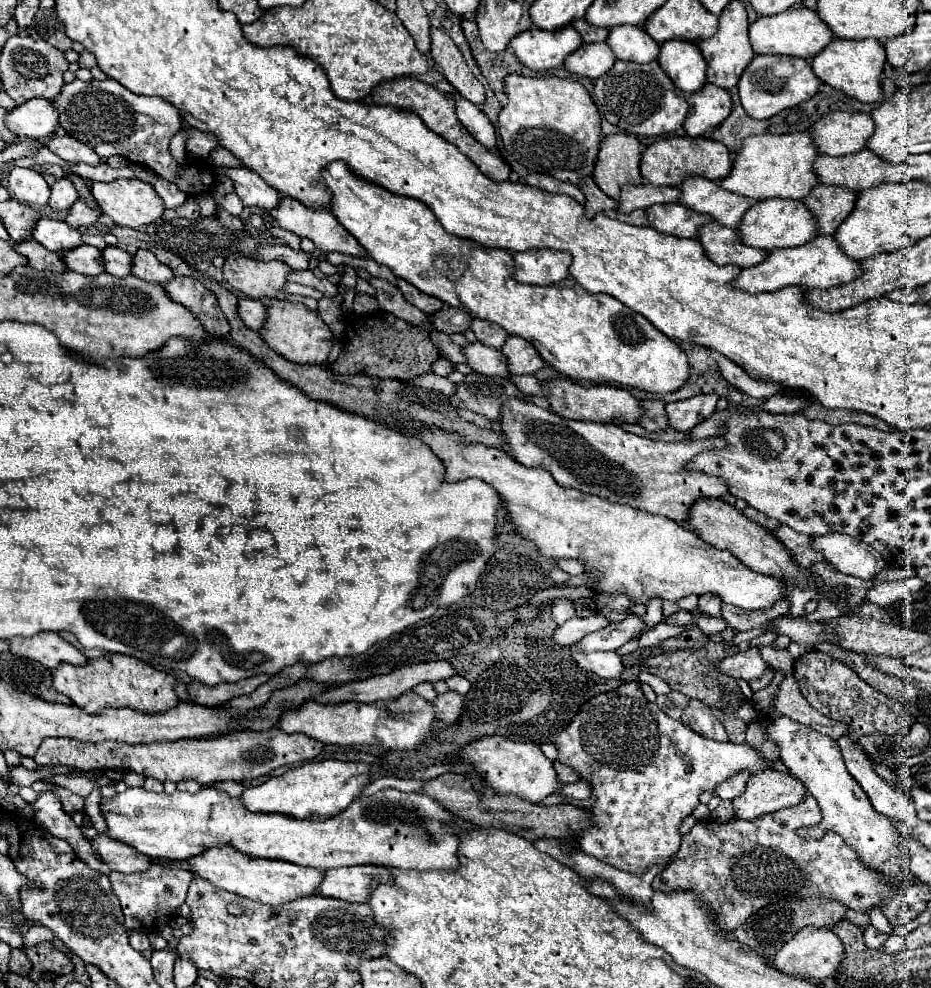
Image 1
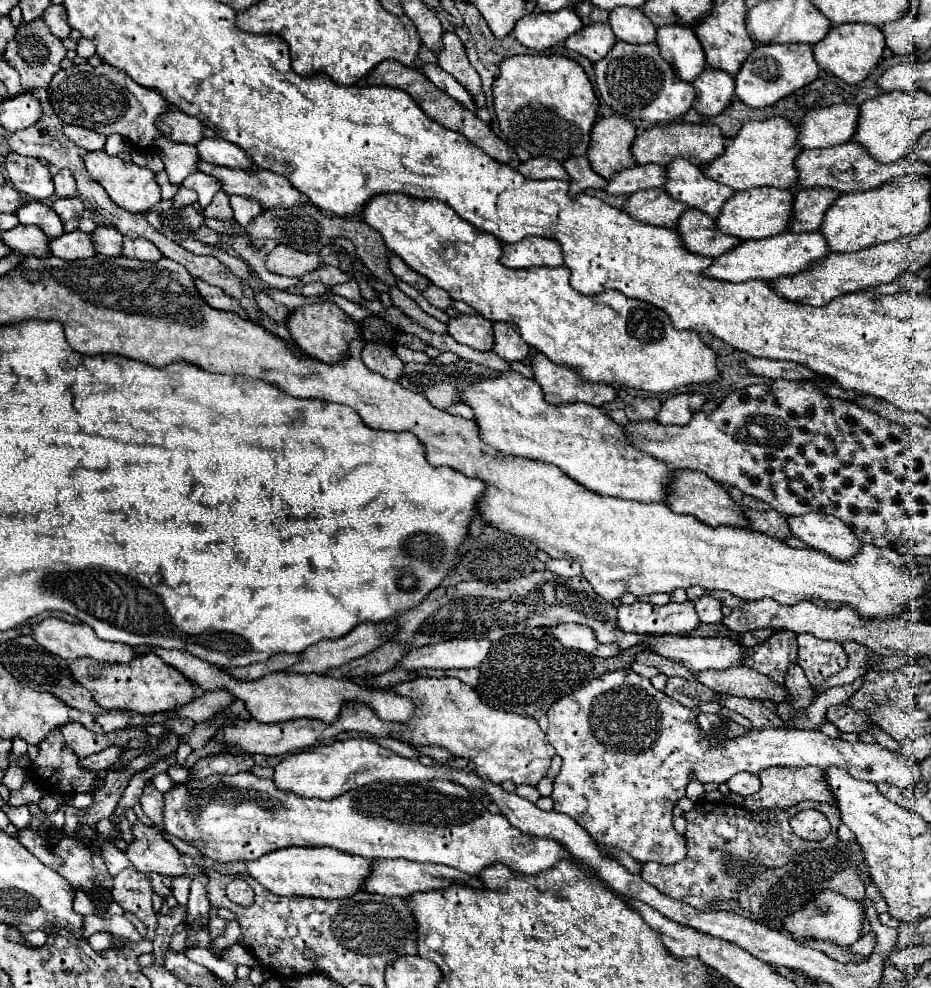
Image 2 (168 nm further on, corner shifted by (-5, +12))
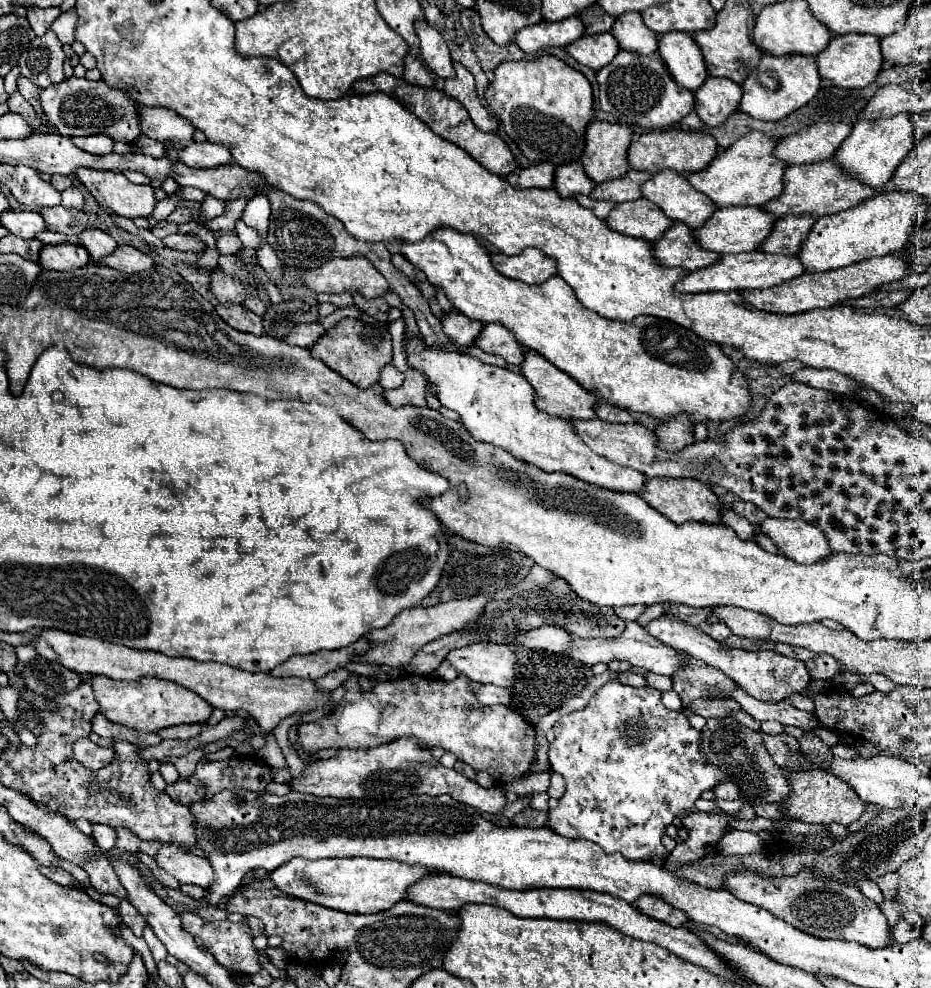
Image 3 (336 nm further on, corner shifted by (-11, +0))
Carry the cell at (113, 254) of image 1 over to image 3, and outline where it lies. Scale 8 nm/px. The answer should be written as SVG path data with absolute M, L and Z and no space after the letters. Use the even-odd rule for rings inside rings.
M95 228L79 234L79 244L83 244L87 248L87 252L91 254L91 260L95 264L99 264L105 256L113 254L113 250L117 248L117 242L113 236L109 236L103 230L95 230Z

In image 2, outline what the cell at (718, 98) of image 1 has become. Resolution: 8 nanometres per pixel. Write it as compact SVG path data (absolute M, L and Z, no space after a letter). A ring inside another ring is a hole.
M705 68L693 82L695 88L695 102L693 108L701 116L717 116L725 106L731 102L735 94L735 82L733 76L715 70L715 68Z

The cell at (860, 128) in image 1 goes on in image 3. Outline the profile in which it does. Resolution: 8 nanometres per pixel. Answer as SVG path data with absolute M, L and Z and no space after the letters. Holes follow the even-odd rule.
M817 122L779 140L773 154L787 164L813 164L829 160L835 156L835 150L845 142L851 130L851 124L847 122Z

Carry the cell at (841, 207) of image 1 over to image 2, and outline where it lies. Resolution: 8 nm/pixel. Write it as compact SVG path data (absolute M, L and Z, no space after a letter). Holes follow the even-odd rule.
M817 188L817 190L797 190L793 200L793 218L787 226L787 232L815 232L823 222L825 210L839 196L837 190Z

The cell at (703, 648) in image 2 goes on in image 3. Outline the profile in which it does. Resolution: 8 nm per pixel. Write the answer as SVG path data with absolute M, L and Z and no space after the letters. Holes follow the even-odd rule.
M635 620L633 622L627 622L627 628L625 632L619 636L619 638L591 638L591 640L581 640L581 638L575 638L573 640L573 648L567 652L569 656L581 660L583 664L587 666L595 666L599 662L607 664L611 660L627 660L631 662L633 666L641 666L649 672L655 672L655 674L663 674L663 676L673 676L677 674L677 670L683 670L685 668L685 658L683 654L679 654L677 650L673 650L671 646L665 646L663 642L657 642L653 636L649 636L645 632L643 626L639 626Z

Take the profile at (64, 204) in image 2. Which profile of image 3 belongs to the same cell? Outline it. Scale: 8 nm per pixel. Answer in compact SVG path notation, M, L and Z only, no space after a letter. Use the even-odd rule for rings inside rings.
M53 206L53 208L43 208L41 210L47 230L63 232L67 236L79 236L87 228L87 214L81 210L67 210L63 206Z

